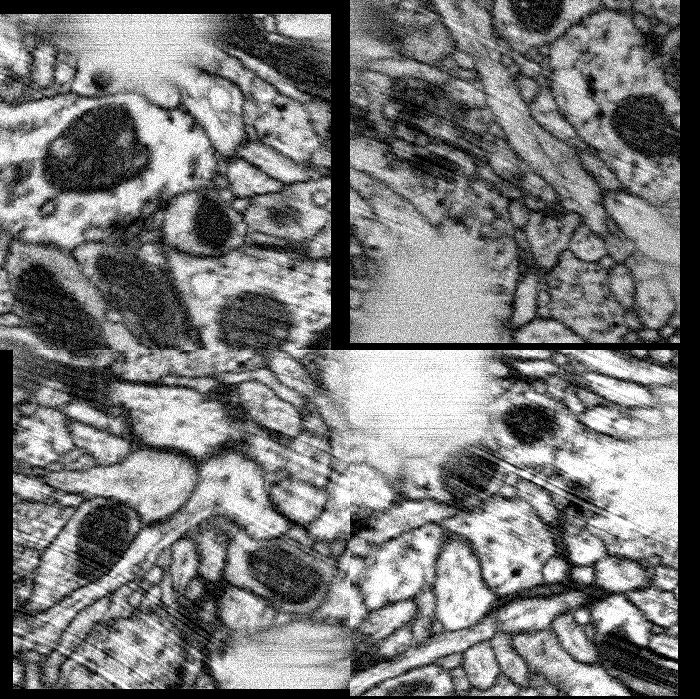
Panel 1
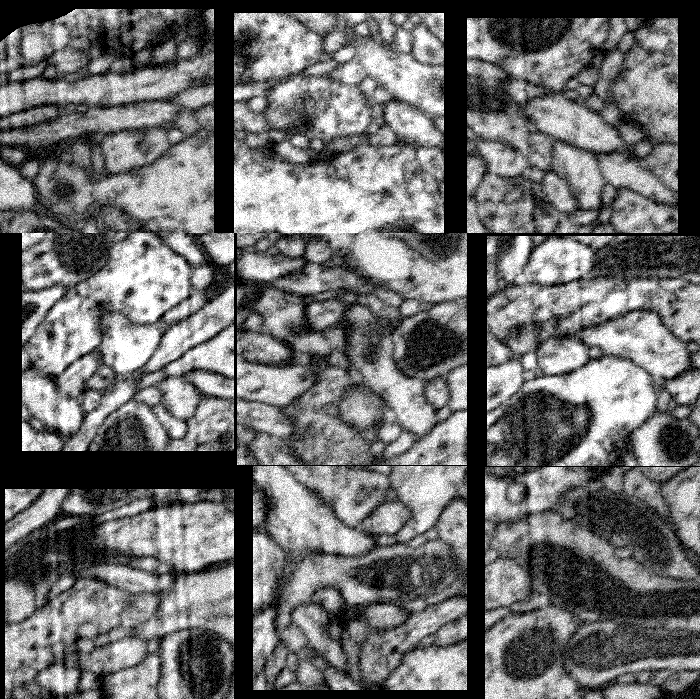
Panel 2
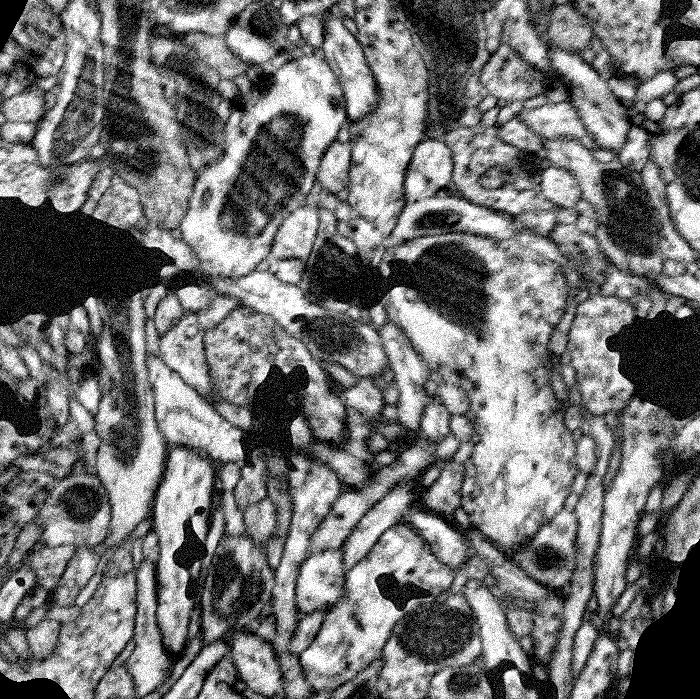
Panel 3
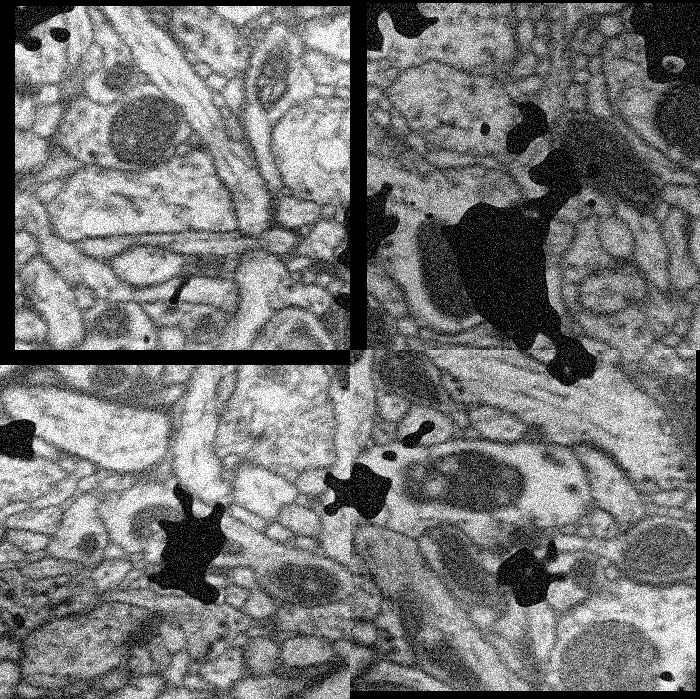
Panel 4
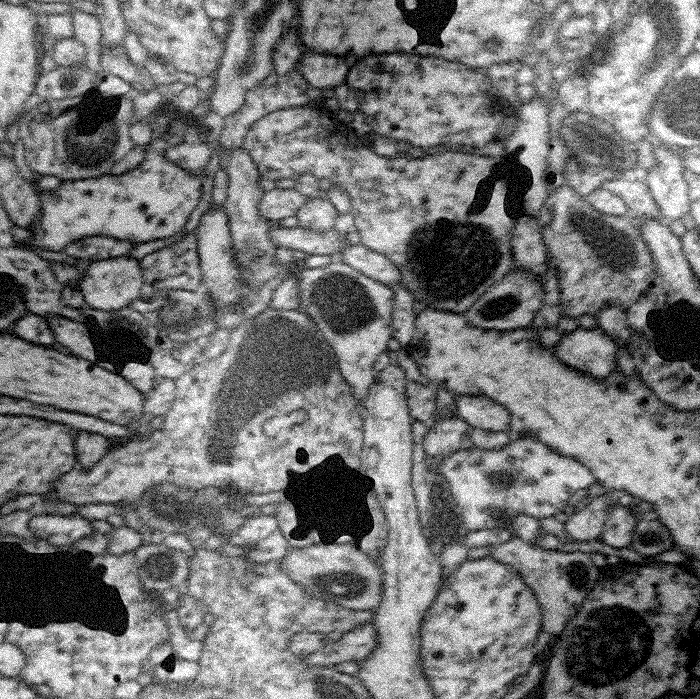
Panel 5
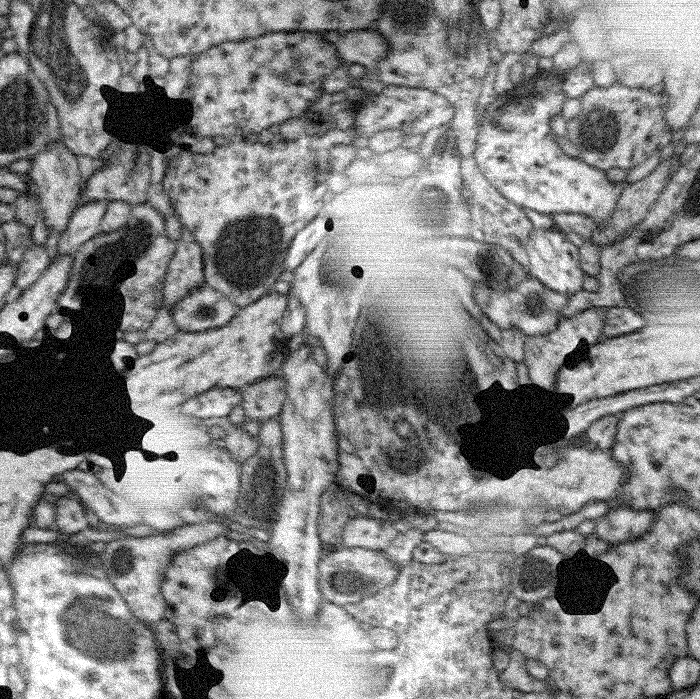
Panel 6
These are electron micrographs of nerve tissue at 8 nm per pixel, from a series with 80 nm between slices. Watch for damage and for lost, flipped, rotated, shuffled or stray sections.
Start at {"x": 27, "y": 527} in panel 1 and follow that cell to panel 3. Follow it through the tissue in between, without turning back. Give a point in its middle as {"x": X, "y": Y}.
{"x": 49, "y": 563}

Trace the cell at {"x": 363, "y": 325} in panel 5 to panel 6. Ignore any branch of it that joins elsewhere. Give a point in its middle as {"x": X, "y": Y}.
{"x": 335, "y": 276}

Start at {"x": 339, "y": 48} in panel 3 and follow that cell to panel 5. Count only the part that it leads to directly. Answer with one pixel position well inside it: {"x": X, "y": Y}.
{"x": 621, "y": 522}

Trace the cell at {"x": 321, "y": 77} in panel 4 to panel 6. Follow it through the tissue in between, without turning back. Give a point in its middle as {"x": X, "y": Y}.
{"x": 360, "y": 48}

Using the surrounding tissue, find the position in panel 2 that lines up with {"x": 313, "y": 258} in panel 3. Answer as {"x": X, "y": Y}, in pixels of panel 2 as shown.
{"x": 452, "y": 363}

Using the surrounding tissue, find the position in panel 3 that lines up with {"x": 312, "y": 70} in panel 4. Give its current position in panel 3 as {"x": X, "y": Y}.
{"x": 584, "y": 523}

